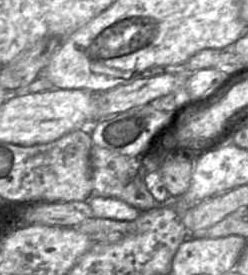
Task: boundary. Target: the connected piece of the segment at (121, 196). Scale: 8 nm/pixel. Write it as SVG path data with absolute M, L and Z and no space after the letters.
M92 146L91 168L94 195L121 200L141 212L155 208L155 199L142 178L140 158L131 158L108 149Z

